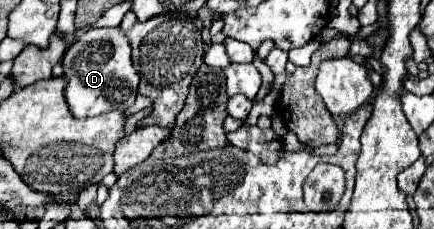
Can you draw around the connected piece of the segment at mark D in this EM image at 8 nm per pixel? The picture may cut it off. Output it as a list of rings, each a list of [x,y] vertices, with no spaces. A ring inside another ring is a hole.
[[[96,27],[70,45],[62,59],[68,77],[66,101],[74,117],[94,117],[114,109],[128,109],[138,93],[140,75],[132,65],[132,47],[120,27]]]

